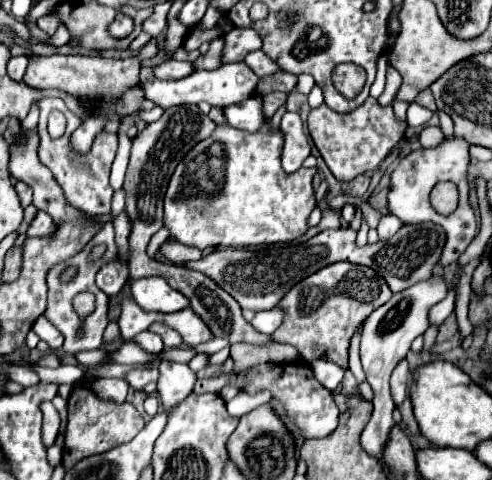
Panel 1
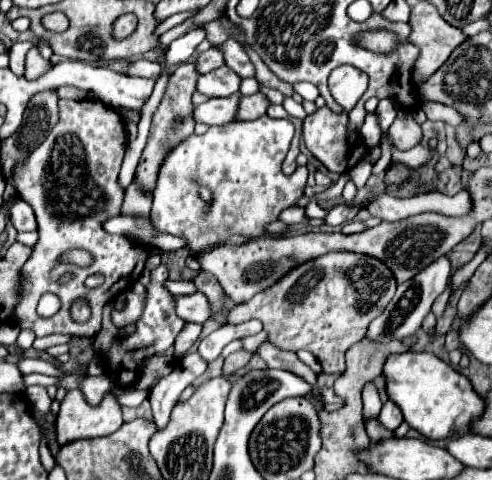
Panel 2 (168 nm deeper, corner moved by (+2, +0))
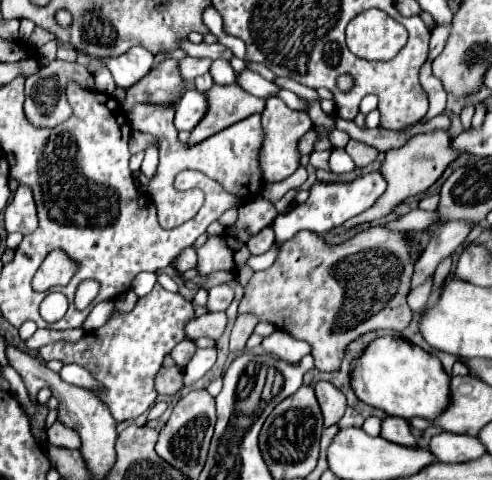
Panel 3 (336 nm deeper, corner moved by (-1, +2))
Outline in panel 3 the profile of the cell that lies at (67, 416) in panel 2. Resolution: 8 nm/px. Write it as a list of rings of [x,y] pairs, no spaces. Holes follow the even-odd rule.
[[[54,421],[54,425],[48,429],[48,441],[58,447],[68,447],[68,449],[78,449],[82,445],[82,439],[76,429],[64,425],[62,421]]]

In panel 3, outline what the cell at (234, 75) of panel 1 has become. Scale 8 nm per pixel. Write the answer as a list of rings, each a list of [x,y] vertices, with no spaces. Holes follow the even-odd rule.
[[[224,59],[214,61],[214,65],[210,67],[210,75],[212,75],[216,85],[232,85],[232,83],[236,83],[236,73],[230,67],[230,63],[224,61]]]

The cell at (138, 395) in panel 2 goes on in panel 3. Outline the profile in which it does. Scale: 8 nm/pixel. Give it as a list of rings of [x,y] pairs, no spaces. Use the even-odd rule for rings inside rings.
[[[76,363],[64,365],[62,371],[60,371],[60,377],[62,377],[66,383],[100,391],[100,383],[98,383],[96,379],[92,379],[92,375],[90,375],[90,373],[86,371],[86,367],[82,367],[82,365],[76,365]]]

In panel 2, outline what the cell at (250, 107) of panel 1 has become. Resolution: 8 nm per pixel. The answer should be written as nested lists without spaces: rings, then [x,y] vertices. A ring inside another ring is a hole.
[[[239,93],[225,97],[225,99],[213,97],[197,107],[193,107],[193,119],[195,119],[195,123],[205,123],[209,127],[231,123],[237,113],[237,103],[239,103]]]

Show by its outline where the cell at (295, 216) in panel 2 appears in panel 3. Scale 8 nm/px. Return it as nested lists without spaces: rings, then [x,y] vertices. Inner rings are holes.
[[[268,225],[262,231],[258,231],[254,237],[250,237],[246,245],[248,245],[248,249],[250,249],[252,255],[260,255],[260,253],[268,251],[272,243],[274,243],[274,227]]]

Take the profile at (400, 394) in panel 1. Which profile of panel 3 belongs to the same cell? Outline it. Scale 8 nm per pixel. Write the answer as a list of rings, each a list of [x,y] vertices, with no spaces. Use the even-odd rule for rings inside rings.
[[[386,415],[382,421],[382,431],[380,435],[388,441],[396,441],[400,445],[416,445],[412,433],[410,433],[410,425],[406,419],[402,417],[390,417]]]

